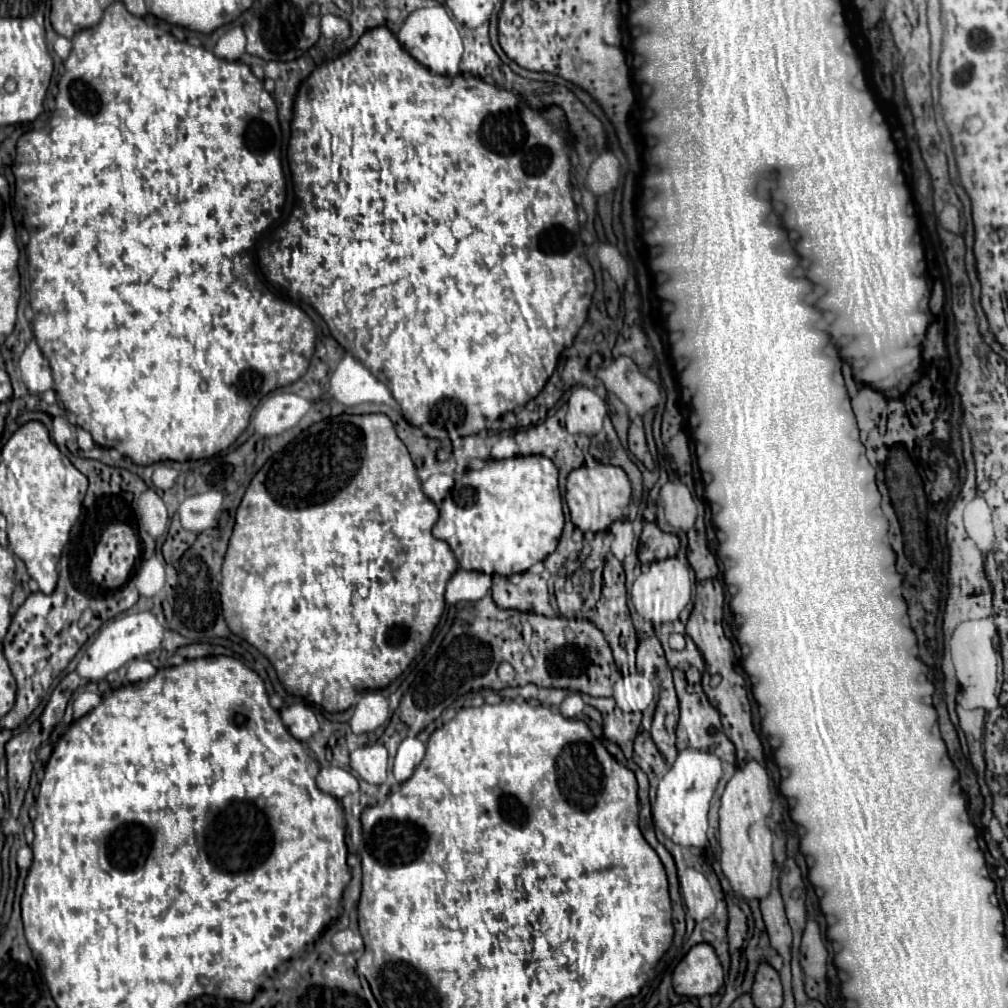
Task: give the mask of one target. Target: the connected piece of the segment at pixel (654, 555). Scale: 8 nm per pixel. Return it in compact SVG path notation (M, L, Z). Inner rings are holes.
M645 523L641 533L641 547L639 547L639 561L653 563L659 559L675 557L679 549L679 539L671 533L661 531L655 523Z

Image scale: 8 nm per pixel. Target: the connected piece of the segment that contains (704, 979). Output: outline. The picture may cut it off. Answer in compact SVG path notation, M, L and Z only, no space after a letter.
M695 945L675 967L673 987L677 995L703 997L715 995L723 985L723 967L711 945Z

